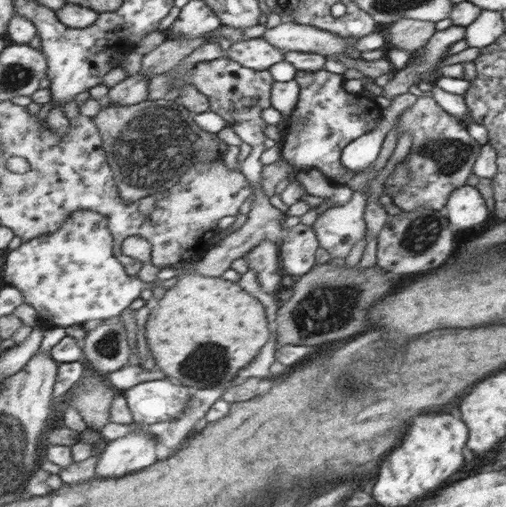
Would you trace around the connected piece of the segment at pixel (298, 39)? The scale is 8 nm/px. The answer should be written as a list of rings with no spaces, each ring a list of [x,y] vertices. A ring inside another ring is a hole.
[[[285,22],[265,29],[262,38],[285,53],[301,51],[302,53],[315,53],[325,57],[345,55],[343,38],[313,25]]]

